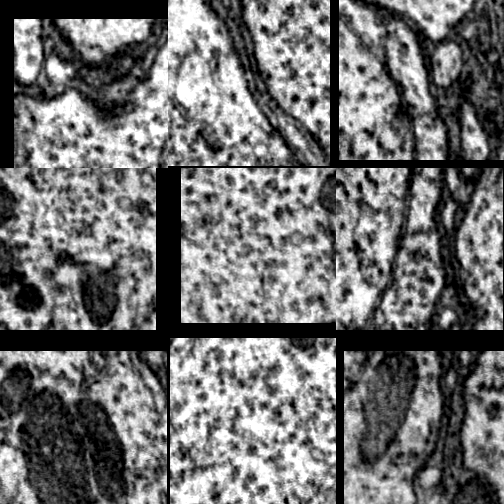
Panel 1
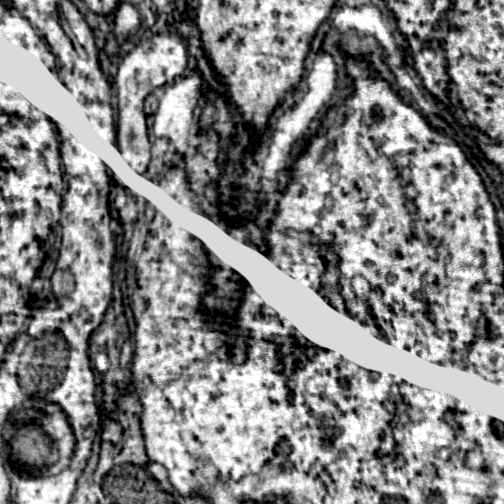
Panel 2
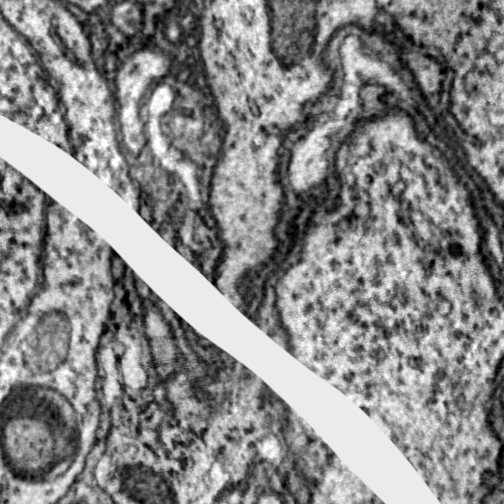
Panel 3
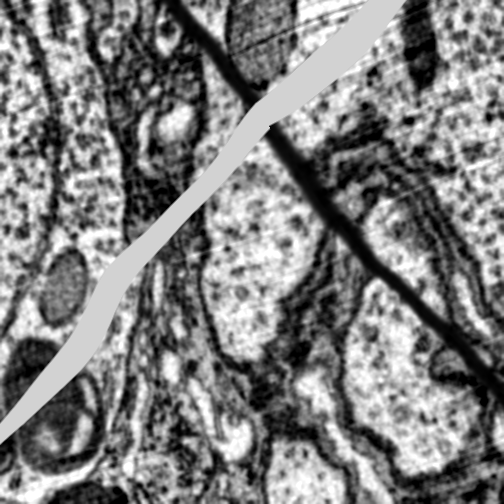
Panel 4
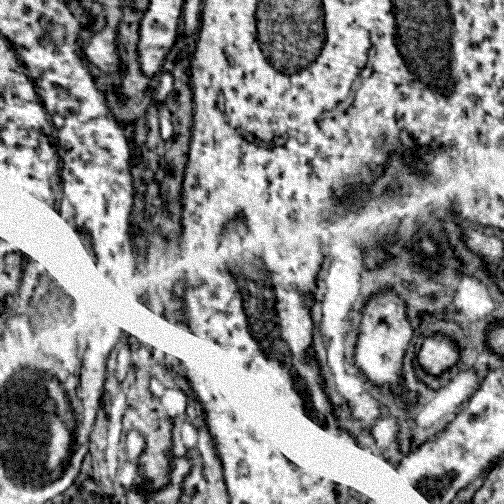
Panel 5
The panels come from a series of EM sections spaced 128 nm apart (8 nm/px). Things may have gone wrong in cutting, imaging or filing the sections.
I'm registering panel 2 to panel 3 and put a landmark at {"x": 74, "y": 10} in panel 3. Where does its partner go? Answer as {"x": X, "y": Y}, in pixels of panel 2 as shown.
{"x": 80, "y": 0}

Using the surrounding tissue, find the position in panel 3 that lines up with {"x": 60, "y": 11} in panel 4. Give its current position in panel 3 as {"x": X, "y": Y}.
{"x": 58, "y": 27}

